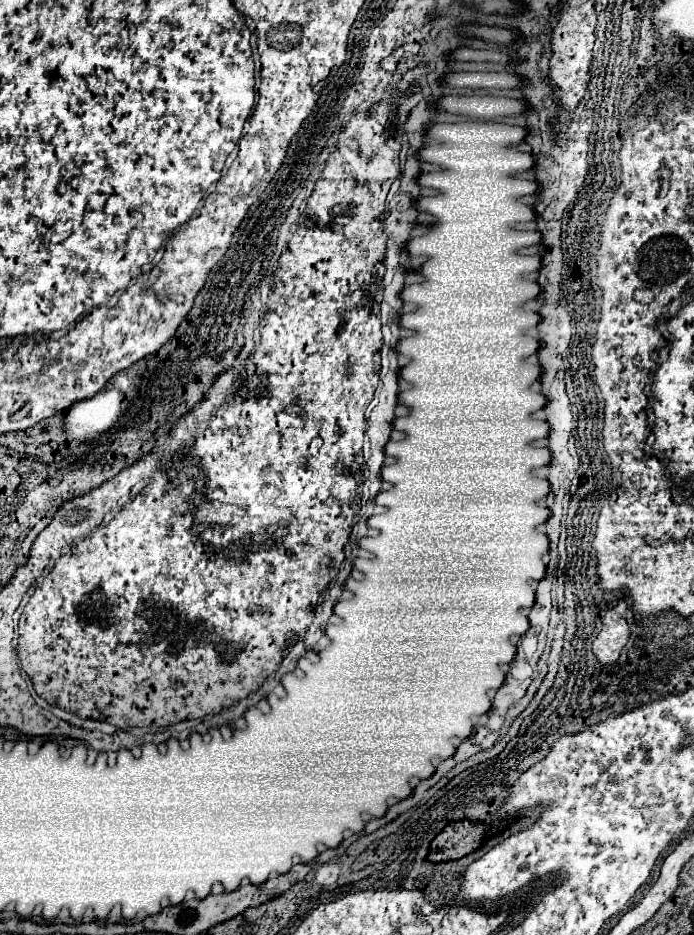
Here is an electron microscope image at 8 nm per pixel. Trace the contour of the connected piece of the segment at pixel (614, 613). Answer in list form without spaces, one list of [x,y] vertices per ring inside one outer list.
[[[620,600],[617,607],[607,610],[602,618],[601,633],[593,641],[593,655],[601,665],[611,665],[617,661],[621,649],[625,647],[629,639],[629,627],[625,621],[625,613],[628,608],[625,600]]]

